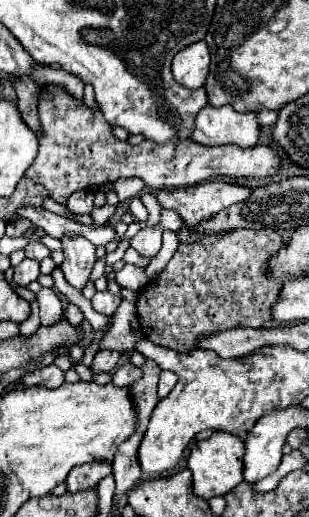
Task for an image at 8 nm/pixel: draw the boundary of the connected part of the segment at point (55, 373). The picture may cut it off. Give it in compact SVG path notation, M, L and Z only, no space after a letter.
M48 365L48 367L42 367L42 369L36 369L32 371L30 375L22 375L20 377L20 385L24 387L34 387L34 385L44 385L48 389L56 389L65 382L64 372L56 365Z

